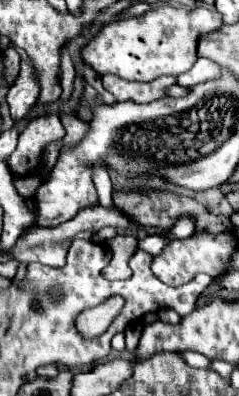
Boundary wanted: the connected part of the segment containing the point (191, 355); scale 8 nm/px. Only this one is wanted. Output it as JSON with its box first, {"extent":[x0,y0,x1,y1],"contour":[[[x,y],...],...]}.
{"extent":[181,352,211,368],"contour":[[[181,352],[181,356],[185,358],[185,362],[189,364],[189,366],[197,366],[197,368],[207,368],[209,364],[211,364],[211,360],[207,358],[207,356],[203,356],[203,354],[195,354],[195,352]]]}

